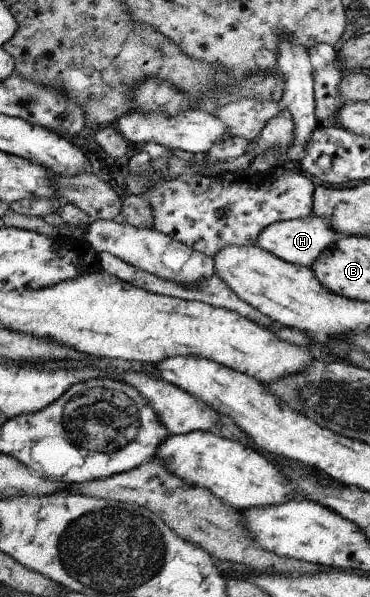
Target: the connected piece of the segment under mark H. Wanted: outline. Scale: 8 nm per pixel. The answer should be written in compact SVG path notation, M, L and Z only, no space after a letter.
M311 214L301 219L290 221L279 221L270 224L260 232L257 245L263 250L278 256L291 264L311 267L315 259L323 252L329 250L330 246L337 242L344 234L334 231L327 219L316 217Z

